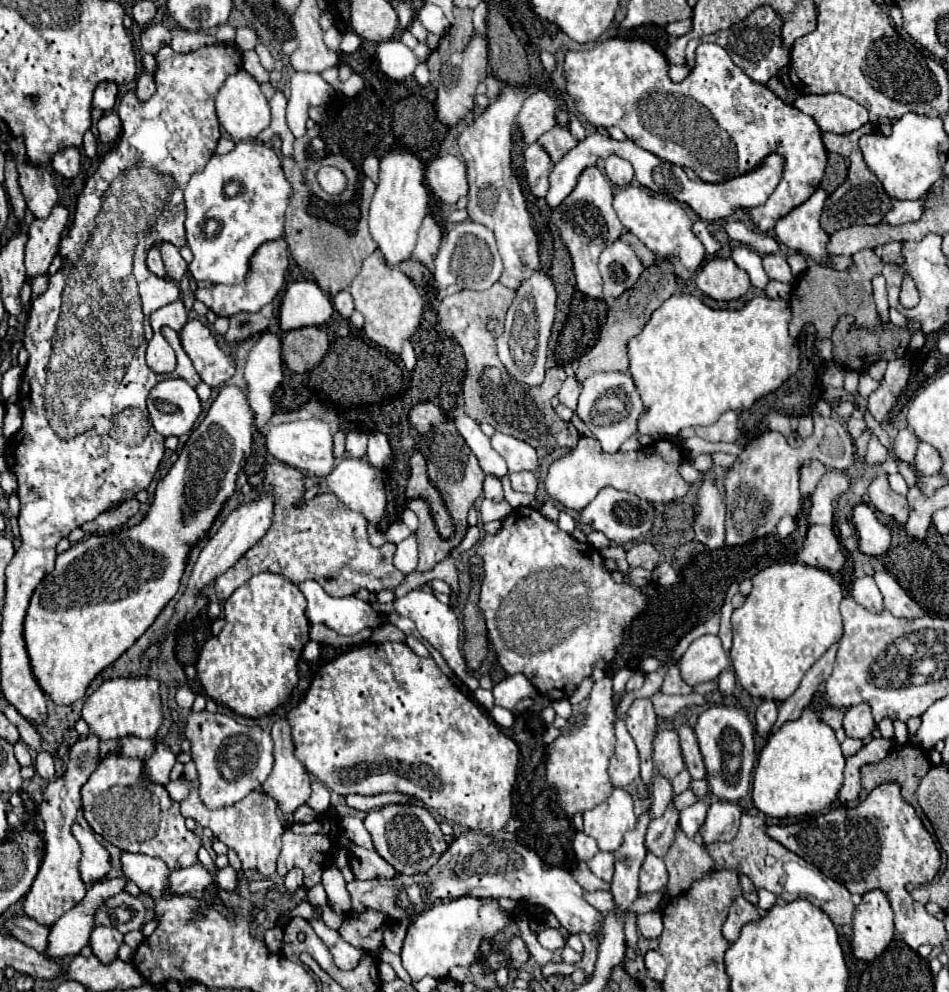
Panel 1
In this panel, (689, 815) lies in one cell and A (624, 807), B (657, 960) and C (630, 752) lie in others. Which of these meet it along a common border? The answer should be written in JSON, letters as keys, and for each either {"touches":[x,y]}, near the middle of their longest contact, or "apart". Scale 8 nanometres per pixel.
{"A":"apart","B":"apart","C":"apart"}

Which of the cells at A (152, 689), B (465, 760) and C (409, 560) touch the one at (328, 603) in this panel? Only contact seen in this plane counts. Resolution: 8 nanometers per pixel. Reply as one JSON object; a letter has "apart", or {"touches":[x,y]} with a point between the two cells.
{"A":"apart","B":{"touches":[445,674]},"C":"apart"}

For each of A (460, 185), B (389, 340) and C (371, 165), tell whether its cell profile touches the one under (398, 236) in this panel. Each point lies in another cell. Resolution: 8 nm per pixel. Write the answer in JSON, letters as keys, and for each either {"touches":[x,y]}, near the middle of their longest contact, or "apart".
{"A":{"touches":[425,179]},"B":{"touches":[385,259]},"C":{"touches":[378,168]}}

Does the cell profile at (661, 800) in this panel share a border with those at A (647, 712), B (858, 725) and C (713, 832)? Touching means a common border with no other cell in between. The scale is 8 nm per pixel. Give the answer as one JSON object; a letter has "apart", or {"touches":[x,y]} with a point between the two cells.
{"A":{"touches":[650,780]},"B":"apart","C":"apart"}

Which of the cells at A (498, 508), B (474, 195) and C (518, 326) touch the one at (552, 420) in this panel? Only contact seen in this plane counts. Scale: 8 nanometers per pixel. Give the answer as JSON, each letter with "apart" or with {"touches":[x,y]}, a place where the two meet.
{"A":"apart","B":{"touches":[507,286]},"C":{"touches":[499,357]}}

